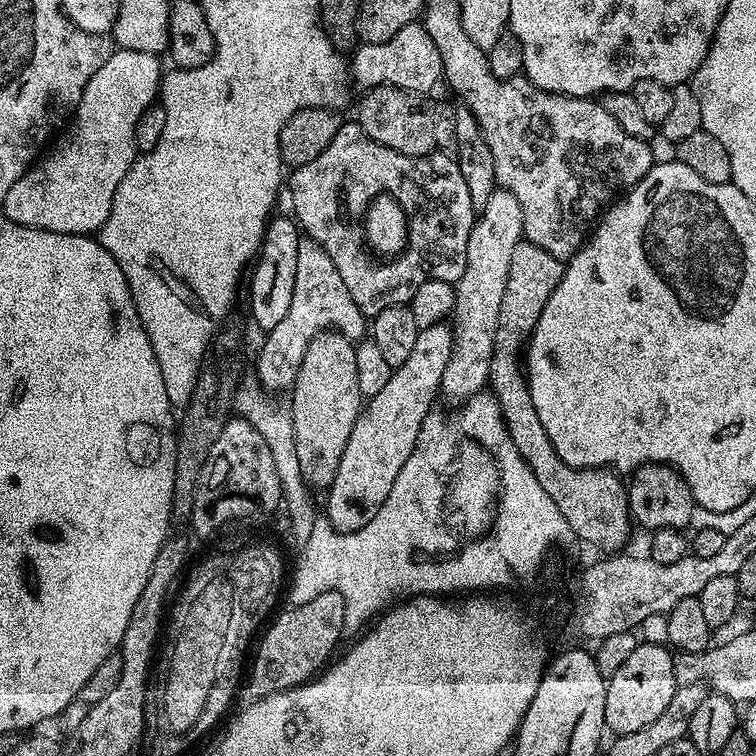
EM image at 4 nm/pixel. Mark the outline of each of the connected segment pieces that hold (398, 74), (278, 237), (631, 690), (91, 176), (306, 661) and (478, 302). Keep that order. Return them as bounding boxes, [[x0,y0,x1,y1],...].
[[350,22,443,94],[251,216,302,330],[604,643,677,737],[2,48,160,236],[246,594,346,697],[441,187,524,402]]

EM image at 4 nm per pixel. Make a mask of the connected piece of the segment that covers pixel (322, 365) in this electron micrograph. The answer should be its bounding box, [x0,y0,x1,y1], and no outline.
[290,330,362,490]

